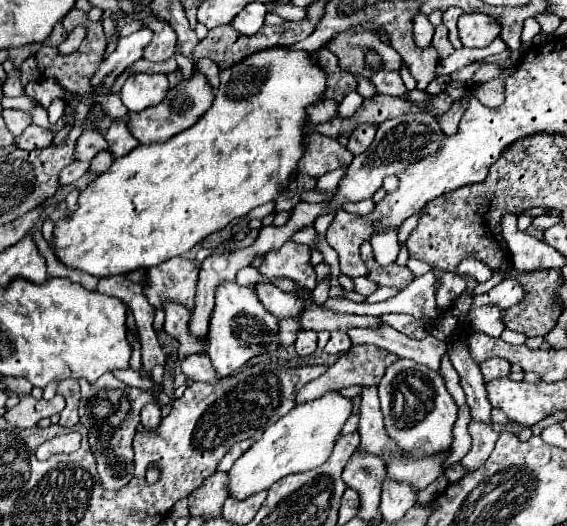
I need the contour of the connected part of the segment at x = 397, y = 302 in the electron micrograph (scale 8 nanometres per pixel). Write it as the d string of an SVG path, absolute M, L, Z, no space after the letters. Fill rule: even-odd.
M428 271L420 277L416 277L410 287L400 291L388 301L382 303L354 303L350 299L342 297L328 297L322 309L334 311L334 313L356 313L356 315L372 315L380 317L384 313L408 313L416 319L434 323L436 321L436 301L434 301L434 271Z

